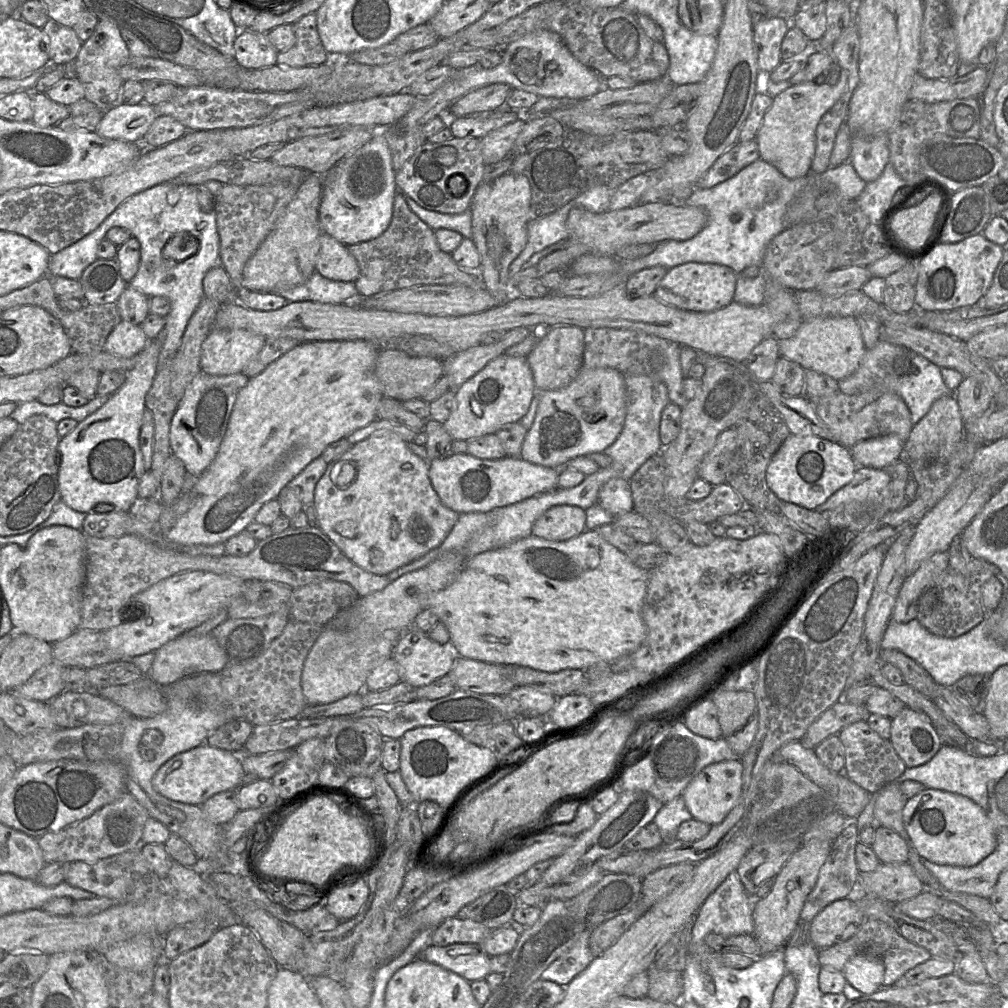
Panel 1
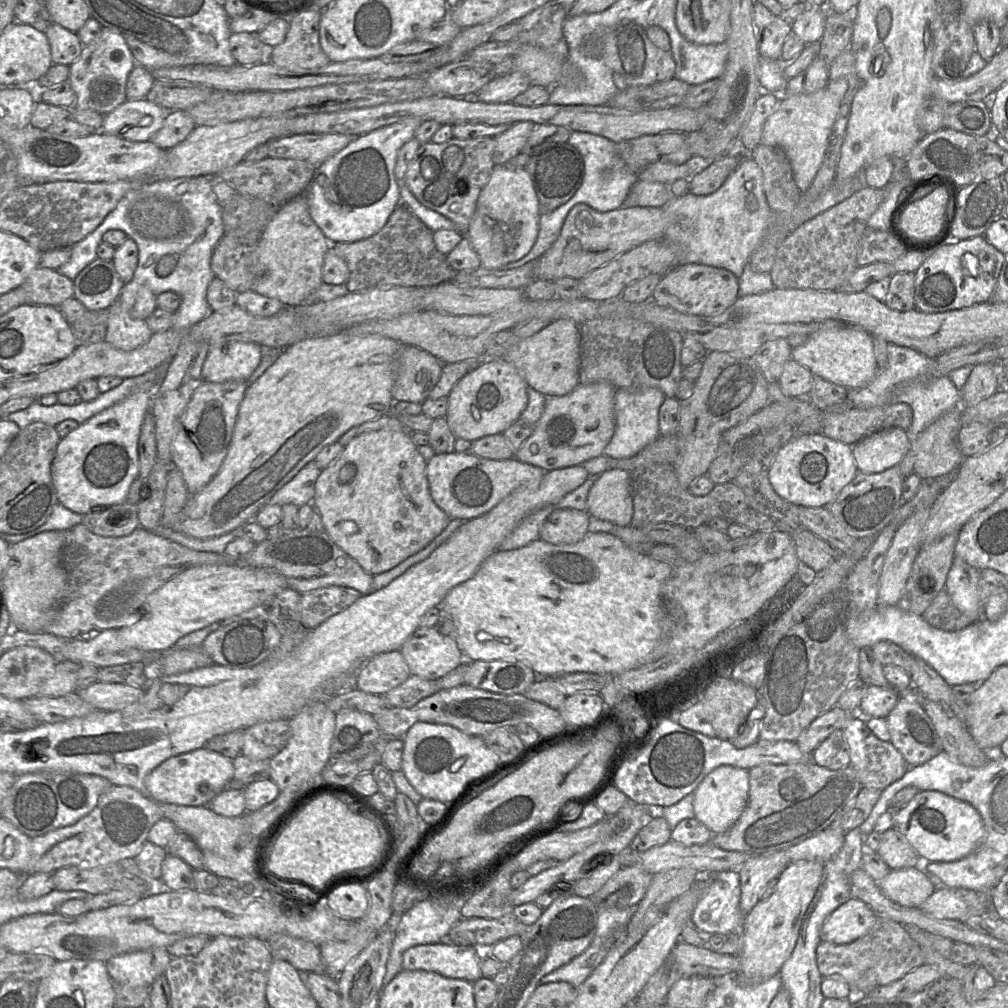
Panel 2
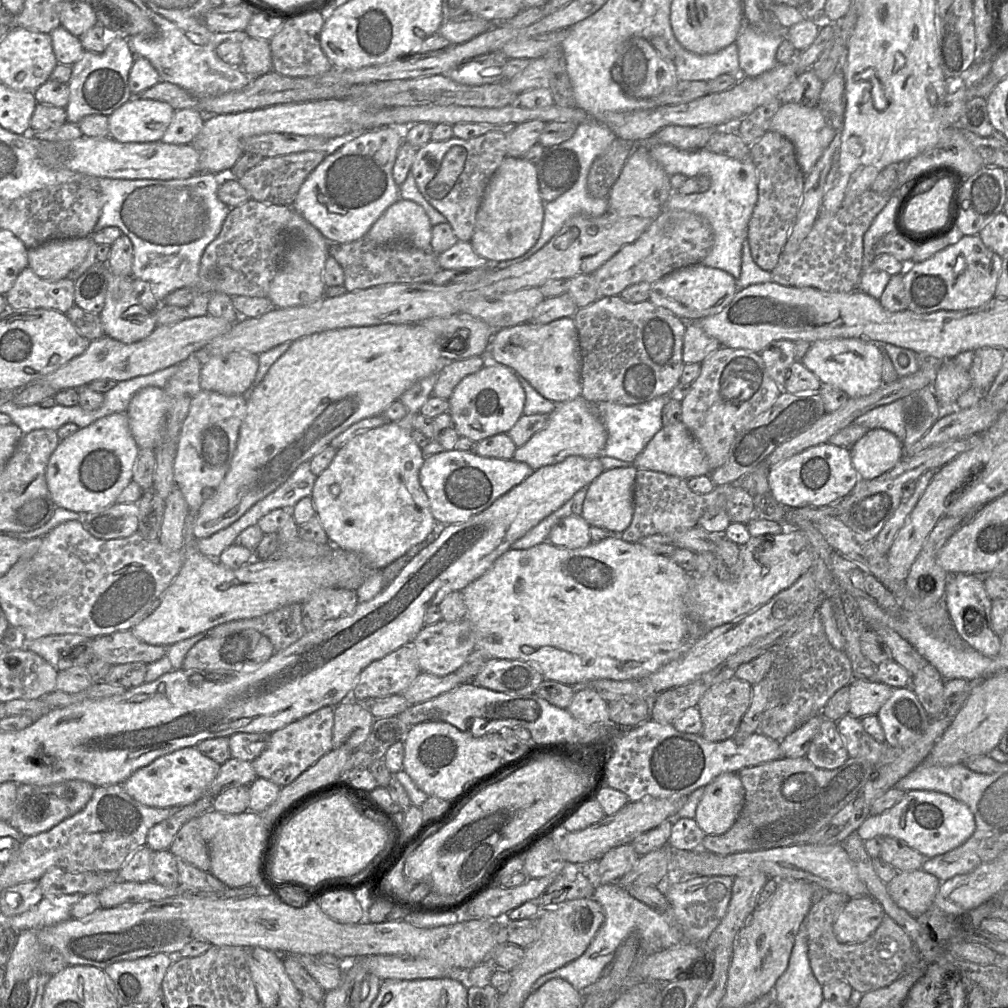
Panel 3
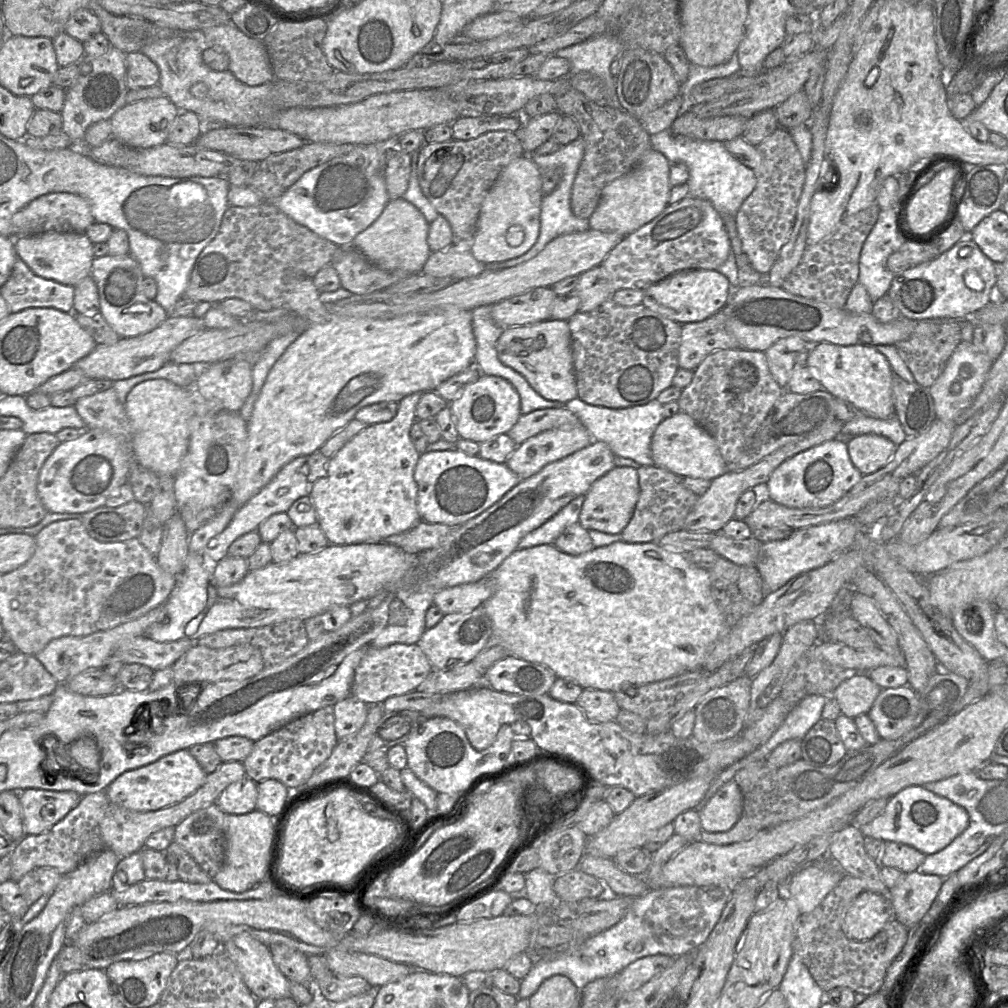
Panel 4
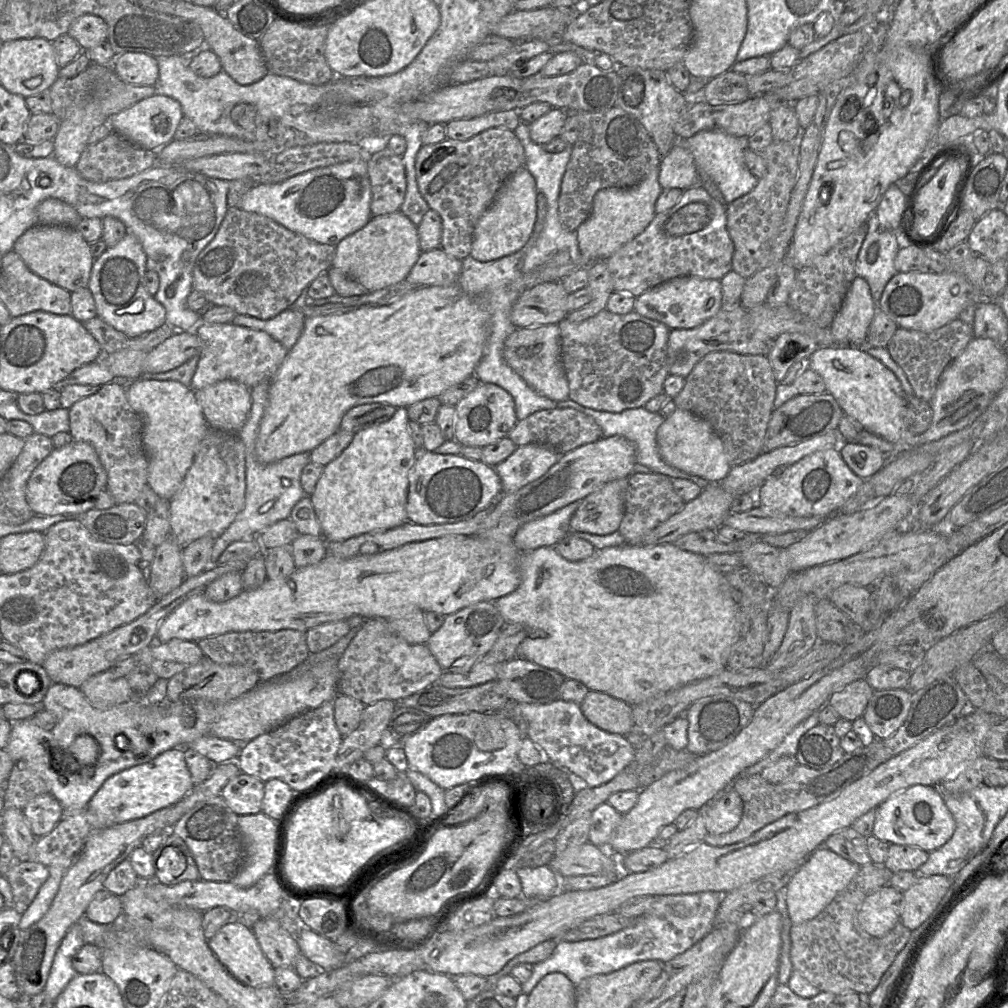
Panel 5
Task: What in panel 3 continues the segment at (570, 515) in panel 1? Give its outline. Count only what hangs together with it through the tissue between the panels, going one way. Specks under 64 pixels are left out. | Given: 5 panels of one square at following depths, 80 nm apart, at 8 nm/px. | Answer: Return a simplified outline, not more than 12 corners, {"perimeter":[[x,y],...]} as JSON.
{"perimeter":[[581,515],[552,527],[547,541],[558,548],[581,549],[591,543]]}

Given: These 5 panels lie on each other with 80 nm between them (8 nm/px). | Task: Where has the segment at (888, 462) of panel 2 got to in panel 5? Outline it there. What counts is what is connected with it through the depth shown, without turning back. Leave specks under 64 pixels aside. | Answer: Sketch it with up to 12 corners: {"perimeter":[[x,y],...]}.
{"perimeter":[[856,442],[840,453],[863,480],[886,464],[881,451]]}

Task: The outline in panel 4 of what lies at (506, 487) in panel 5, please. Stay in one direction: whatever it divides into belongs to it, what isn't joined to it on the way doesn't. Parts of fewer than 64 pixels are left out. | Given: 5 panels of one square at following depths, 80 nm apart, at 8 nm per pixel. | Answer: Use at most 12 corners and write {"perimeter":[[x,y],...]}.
{"perimeter":[[583,424],[516,446],[505,463],[524,480],[593,441]]}

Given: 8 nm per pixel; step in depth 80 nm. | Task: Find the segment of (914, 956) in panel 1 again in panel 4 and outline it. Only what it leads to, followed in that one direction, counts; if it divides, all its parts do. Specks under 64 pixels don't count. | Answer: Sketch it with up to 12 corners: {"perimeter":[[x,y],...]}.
{"perimeter":[[844,875],[794,924],[793,953],[826,993],[879,992],[908,940],[894,917],[869,940],[842,930],[865,890]]}

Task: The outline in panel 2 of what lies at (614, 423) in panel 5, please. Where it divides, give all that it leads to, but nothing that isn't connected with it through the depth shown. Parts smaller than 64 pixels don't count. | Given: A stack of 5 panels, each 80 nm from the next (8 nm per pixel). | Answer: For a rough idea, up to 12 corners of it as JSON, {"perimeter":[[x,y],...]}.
{"perimeter":[[617,389],[615,431],[603,455],[635,456],[659,436],[667,397]]}

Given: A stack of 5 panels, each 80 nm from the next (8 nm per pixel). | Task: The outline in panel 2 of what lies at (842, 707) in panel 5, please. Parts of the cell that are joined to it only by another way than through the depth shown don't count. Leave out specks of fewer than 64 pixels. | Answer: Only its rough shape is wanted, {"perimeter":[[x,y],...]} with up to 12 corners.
{"perimeter":[[867,685],[857,713],[886,718],[898,700],[892,689]]}

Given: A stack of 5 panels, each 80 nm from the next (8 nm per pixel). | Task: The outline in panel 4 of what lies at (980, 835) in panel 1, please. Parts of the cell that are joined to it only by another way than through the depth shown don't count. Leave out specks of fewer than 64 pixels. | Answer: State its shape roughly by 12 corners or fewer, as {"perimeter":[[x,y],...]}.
{"perimeter":[[924,786],[889,798],[859,830],[929,855],[968,825],[963,807]]}

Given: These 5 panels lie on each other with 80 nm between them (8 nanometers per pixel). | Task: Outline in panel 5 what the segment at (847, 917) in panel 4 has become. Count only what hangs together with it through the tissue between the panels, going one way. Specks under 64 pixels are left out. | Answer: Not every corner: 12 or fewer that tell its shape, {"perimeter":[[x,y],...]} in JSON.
{"perimeter":[[886,885],[855,916],[864,937],[883,937],[900,922],[903,892]]}

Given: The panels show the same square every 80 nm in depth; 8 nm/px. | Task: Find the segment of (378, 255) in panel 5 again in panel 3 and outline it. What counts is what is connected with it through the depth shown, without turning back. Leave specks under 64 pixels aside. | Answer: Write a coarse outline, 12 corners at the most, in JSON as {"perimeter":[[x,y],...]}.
{"perimeter":[[399,198],[364,237],[432,251],[420,205]]}

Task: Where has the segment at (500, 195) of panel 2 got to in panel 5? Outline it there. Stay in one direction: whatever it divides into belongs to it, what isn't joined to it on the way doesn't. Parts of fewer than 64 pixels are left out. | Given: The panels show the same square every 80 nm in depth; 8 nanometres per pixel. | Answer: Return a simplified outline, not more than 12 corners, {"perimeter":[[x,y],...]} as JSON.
{"perimeter":[[507,178],[477,221],[470,255],[523,248],[535,225],[535,179]]}

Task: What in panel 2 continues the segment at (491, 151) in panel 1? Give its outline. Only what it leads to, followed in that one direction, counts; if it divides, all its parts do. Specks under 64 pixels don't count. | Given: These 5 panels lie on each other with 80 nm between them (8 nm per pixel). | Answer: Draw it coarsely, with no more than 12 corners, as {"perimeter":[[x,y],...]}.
{"perimeter":[[516,122],[494,137],[492,159],[504,165],[522,152],[534,125]]}

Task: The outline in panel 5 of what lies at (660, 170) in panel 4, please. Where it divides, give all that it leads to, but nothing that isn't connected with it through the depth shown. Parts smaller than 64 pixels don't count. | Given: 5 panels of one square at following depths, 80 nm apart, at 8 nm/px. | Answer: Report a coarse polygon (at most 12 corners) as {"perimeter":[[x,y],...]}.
{"perimeter":[[659,167],[605,188],[575,231],[585,261],[607,260],[648,227]]}

